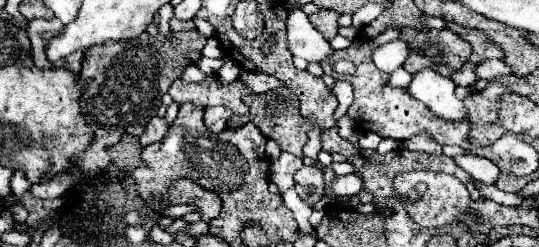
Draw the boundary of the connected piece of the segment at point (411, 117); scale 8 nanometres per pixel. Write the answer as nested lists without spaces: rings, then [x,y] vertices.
[[[386,29],[384,31],[384,41],[360,41],[356,39],[348,49],[344,51],[334,51],[330,55],[330,59],[324,59],[320,65],[324,69],[326,75],[338,79],[338,73],[332,69],[332,61],[340,59],[340,57],[346,57],[346,59],[352,59],[356,65],[358,65],[358,73],[356,75],[340,75],[342,81],[348,81],[348,83],[354,83],[354,103],[348,107],[348,117],[362,129],[368,125],[368,129],[372,133],[378,133],[382,139],[396,139],[396,141],[406,141],[410,139],[412,135],[418,135],[418,133],[428,133],[436,143],[440,145],[457,145],[464,147],[464,149],[472,149],[475,155],[478,155],[478,149],[480,147],[474,147],[470,141],[468,141],[468,131],[470,131],[470,121],[460,121],[460,123],[444,123],[442,119],[436,119],[436,115],[432,115],[432,111],[428,111],[428,107],[424,107],[424,103],[420,103],[418,99],[410,97],[406,89],[396,89],[396,87],[390,87],[386,83],[388,75],[378,71],[374,61],[372,61],[372,49],[376,47],[376,43],[388,43],[392,39],[396,39],[400,31],[398,29]]]

